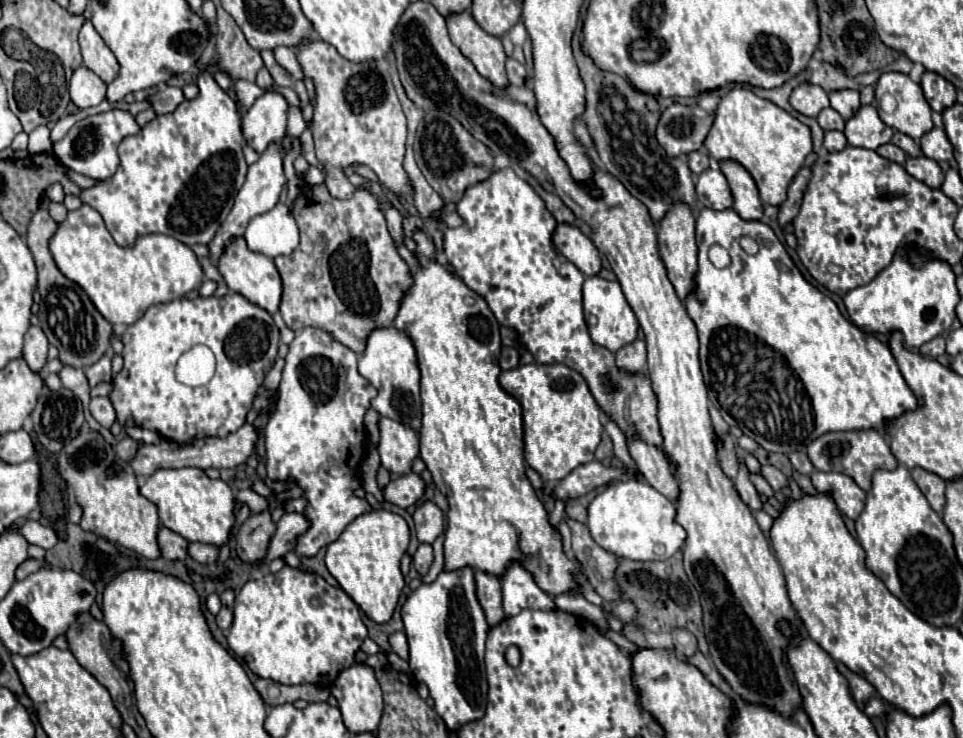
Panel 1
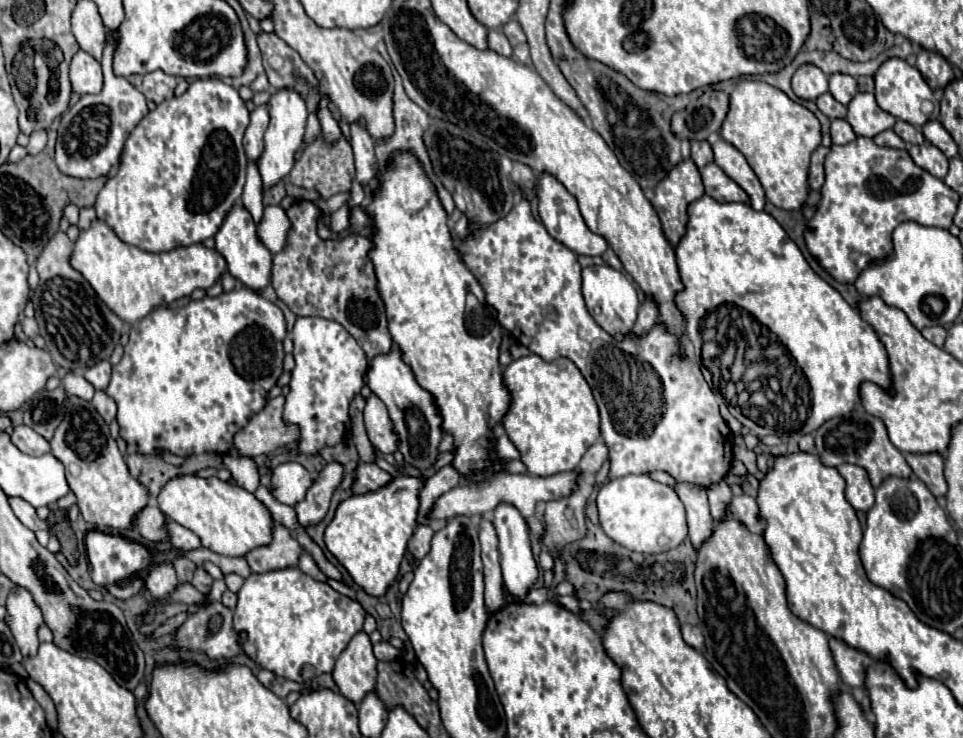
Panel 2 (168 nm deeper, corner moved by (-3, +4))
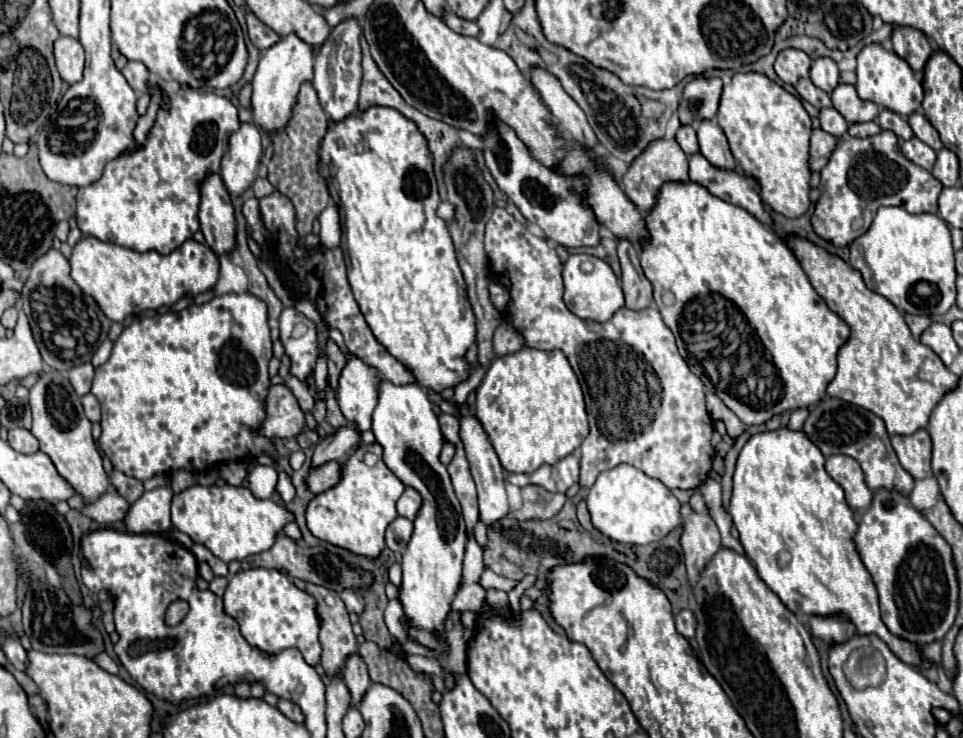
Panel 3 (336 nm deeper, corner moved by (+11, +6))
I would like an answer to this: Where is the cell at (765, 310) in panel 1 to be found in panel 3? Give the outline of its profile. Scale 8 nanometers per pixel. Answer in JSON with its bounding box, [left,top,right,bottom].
[639,181,849,425]

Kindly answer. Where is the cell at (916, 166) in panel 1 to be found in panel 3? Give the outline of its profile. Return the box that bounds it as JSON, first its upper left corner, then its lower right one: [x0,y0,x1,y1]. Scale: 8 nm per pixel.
[901,137,935,171]

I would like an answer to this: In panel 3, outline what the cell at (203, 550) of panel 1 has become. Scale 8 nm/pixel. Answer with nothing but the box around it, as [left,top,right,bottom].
[125,487,193,549]

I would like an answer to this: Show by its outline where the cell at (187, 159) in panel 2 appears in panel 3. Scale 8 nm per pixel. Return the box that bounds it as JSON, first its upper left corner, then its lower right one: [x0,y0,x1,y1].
[77,87,241,255]

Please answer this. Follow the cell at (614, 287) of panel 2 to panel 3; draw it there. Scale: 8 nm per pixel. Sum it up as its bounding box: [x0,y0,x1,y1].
[563,255,625,323]

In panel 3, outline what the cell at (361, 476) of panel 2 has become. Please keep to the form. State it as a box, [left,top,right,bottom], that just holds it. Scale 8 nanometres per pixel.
[307,461,341,493]

